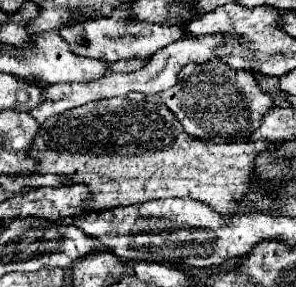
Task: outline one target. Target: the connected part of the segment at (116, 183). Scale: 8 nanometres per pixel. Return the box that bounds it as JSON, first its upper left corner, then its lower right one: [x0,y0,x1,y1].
[30,95,270,213]

